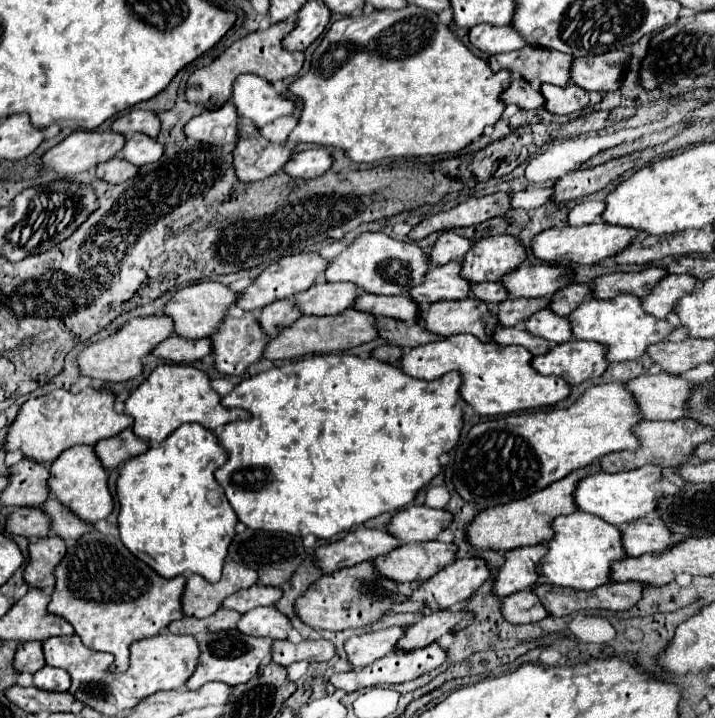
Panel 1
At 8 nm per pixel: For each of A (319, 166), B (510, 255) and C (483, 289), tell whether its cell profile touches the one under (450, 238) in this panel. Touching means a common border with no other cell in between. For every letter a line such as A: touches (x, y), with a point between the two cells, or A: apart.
A: apart
B: touches (467, 251)
C: apart

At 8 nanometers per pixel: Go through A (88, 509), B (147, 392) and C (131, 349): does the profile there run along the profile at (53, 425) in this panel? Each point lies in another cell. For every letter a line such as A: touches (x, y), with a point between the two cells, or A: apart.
A: touches (69, 448)
B: touches (131, 418)
C: touches (102, 382)

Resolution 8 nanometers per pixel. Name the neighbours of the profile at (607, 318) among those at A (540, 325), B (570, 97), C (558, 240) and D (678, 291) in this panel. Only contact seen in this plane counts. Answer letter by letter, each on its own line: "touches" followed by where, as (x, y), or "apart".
A: touches (570, 327)
B: apart
C: apart
D: touches (649, 312)

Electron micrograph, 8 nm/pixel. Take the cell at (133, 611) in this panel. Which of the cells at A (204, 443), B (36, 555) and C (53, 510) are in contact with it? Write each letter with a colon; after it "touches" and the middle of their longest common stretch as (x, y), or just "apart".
A: touches (146, 563)
B: touches (55, 568)
C: touches (85, 532)

